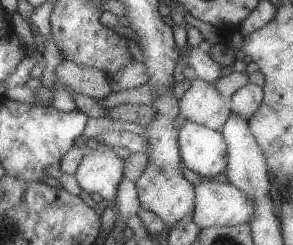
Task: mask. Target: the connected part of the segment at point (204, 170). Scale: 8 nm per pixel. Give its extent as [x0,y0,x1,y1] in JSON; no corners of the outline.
[177,121,227,178]

